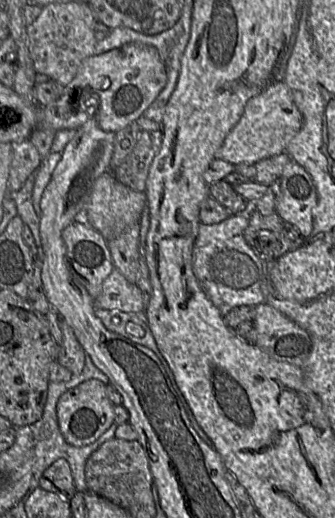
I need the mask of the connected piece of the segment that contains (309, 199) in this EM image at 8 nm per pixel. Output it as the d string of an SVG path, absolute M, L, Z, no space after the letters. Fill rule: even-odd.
M290 160L285 166L281 182L281 198L277 214L293 225L303 237L313 230L317 189L311 175L297 162Z

